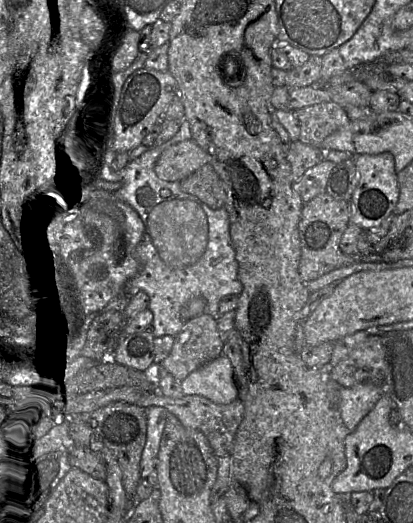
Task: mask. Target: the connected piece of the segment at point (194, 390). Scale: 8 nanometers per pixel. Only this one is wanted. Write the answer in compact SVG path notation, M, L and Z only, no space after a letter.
M221 354L181 381L184 395L200 395L216 404L230 404L239 399L232 364Z

